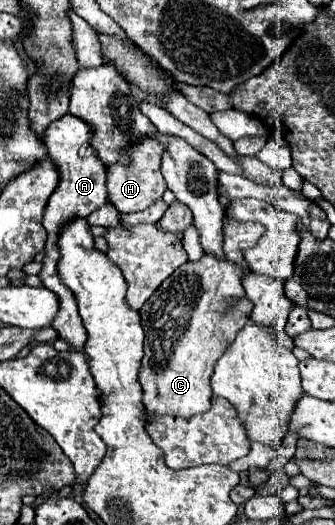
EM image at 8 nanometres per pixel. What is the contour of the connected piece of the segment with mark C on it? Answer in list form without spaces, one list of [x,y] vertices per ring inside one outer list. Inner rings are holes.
[[[224,214],[224,258],[218,260],[214,254],[204,254],[196,262],[182,264],[172,276],[168,276],[162,286],[150,296],[150,300],[140,308],[142,330],[144,330],[144,358],[140,368],[140,384],[144,390],[144,406],[150,414],[170,414],[170,416],[194,416],[210,410],[210,376],[214,372],[216,360],[228,348],[230,340],[246,326],[252,312],[250,300],[246,300],[242,288],[242,268],[248,268],[242,252],[254,246],[264,234],[264,226],[258,222],[234,222]]]

